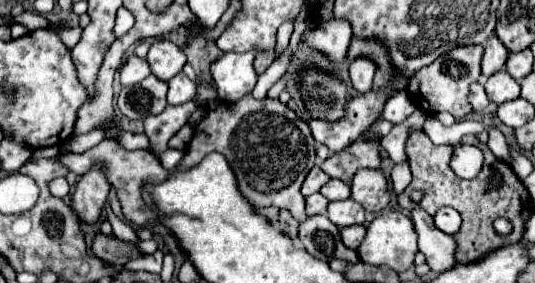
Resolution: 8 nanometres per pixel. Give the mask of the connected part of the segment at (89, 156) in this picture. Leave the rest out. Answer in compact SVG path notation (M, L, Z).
M103 140L101 144L97 144L95 148L83 152L83 154L63 154L57 158L57 162L61 162L69 172L73 172L77 176L85 174L97 160L103 162L107 168L107 178L113 184L113 188L117 190L117 198L121 202L121 210L123 210L125 220L129 220L137 226L155 224L157 216L153 216L153 212L149 212L149 206L145 204L141 192L143 192L145 184L159 184L161 180L165 180L165 176L169 176L169 172L165 172L165 168L159 164L157 156L149 150L129 152L129 150L123 150L115 140Z

